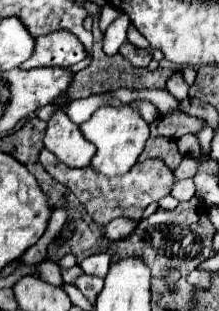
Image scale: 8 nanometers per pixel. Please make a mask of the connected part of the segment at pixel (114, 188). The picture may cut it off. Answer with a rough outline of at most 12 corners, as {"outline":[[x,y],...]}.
{"outline":[[47,149],[39,163],[71,189],[91,219],[141,221],[175,183],[159,159],[121,177],[71,169]]}

